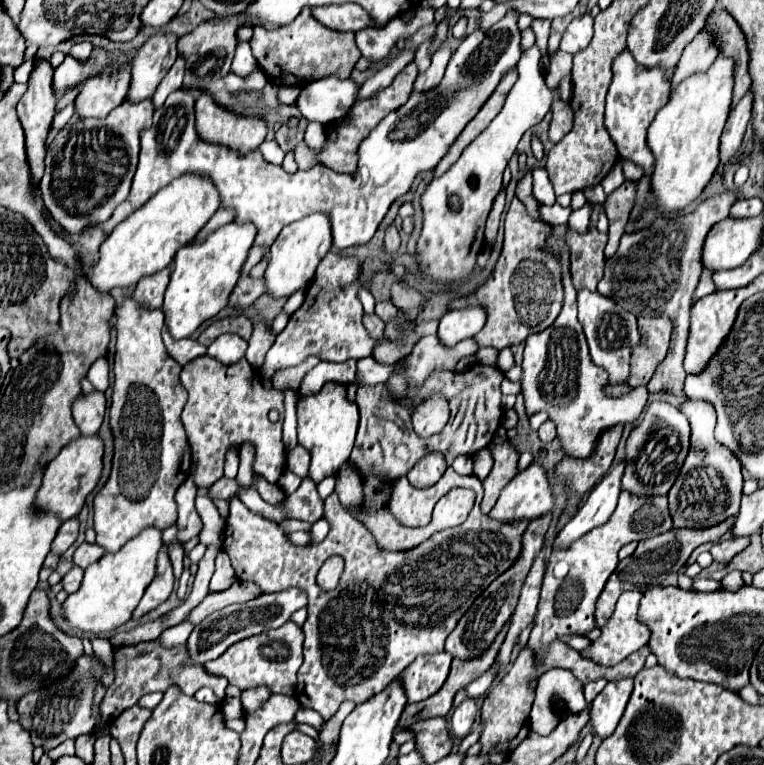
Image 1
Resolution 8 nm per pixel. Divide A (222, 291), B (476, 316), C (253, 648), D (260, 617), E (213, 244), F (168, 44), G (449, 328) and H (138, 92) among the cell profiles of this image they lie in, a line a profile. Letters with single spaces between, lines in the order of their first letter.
A E
B G
C
D
F H

